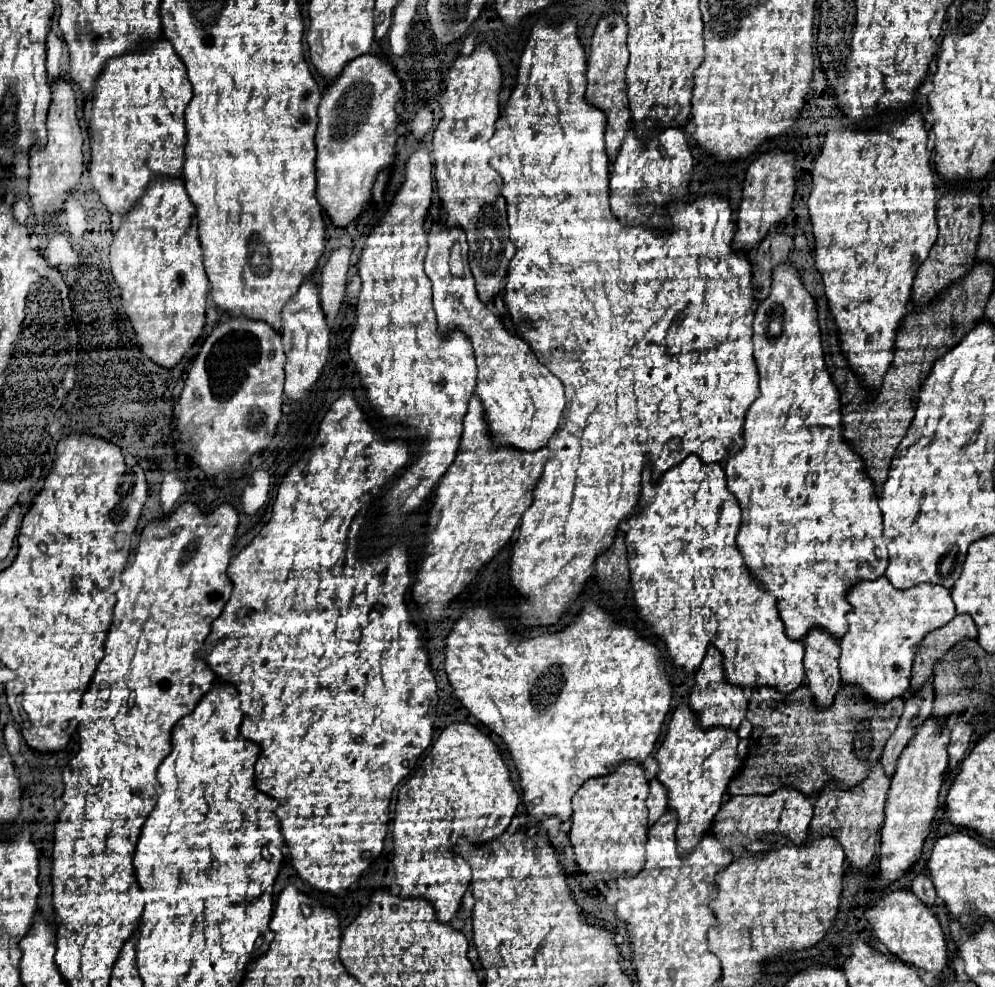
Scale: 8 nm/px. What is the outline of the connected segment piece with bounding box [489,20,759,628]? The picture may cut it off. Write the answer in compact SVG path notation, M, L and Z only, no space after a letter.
M567 20L561 26L549 24L535 24L527 46L521 56L517 86L511 92L511 98L505 106L503 116L497 122L497 132L491 138L489 146L493 148L491 166L503 178L503 198L507 200L507 224L509 224L509 240L515 244L515 256L509 264L507 284L505 284L505 306L515 324L515 334L523 340L529 340L531 350L547 364L547 368L559 376L565 388L567 406L563 410L561 424L551 436L547 448L551 456L545 464L543 476L533 490L533 504L523 514L519 540L513 544L509 576L511 586L523 598L523 604L517 608L517 616L525 628L535 626L553 626L559 618L569 612L573 600L583 592L587 580L593 574L595 558L607 550L617 532L619 524L627 520L631 514L639 514L639 496L641 496L641 472L649 464L653 470L653 480L657 482L663 472L671 466L683 462L689 454L697 454L703 462L725 462L731 458L739 448L743 448L743 422L747 408L759 396L759 376L757 366L753 360L753 316L755 316L755 300L751 288L751 264L745 254L731 250L731 240L735 234L733 212L729 208L727 198L721 196L705 196L699 200L687 200L685 204L673 202L669 204L671 214L671 232L653 232L643 226L625 226L611 214L609 208L609 160L605 154L605 114L585 102L585 52L577 38L575 20Z

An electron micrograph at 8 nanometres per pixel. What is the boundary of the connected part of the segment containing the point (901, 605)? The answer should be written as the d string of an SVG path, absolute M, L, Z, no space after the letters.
M883 576L875 582L859 582L847 596L853 610L847 616L849 630L841 638L841 684L855 684L875 704L903 698L909 692L911 666L921 640L955 616L951 592L935 584L917 584L909 590L895 590Z

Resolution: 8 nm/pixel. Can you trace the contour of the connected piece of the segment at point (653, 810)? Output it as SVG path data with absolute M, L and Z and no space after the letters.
M651 780L647 808L649 808L649 826L653 826L667 810L667 792L665 792L665 786L659 784L659 780Z

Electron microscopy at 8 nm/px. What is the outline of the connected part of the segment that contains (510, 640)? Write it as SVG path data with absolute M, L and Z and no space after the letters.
M587 602L585 608L581 610L581 614L575 616L573 624L567 626L565 630L561 630L557 634L541 634L541 636L511 634L507 630L505 620L497 618L489 604L479 604L473 608L467 608L465 614L455 622L453 630L447 636L445 656L447 656L445 658L445 672L449 676L449 684L455 692L455 696L459 698L459 702L483 726L487 726L491 732L501 736L503 744L507 746L507 750L517 766L517 772L519 772L519 786L523 792L521 802L525 806L525 814L529 816L531 824L543 822L551 816L557 816L561 822L567 822L571 818L571 798L583 786L583 782L587 782L589 778L599 778L599 776L607 776L607 774L615 772L615 766L623 764L623 760L635 760L637 764L643 764L645 758L655 748L655 742L657 742L659 732L661 732L661 724L665 720L665 714L667 714L669 702L671 702L671 680L669 680L669 674L665 670L665 660L661 658L659 648L655 644L651 644L649 640L641 638L629 624L613 620L613 616L609 612L605 612L603 608L599 608L595 602Z

